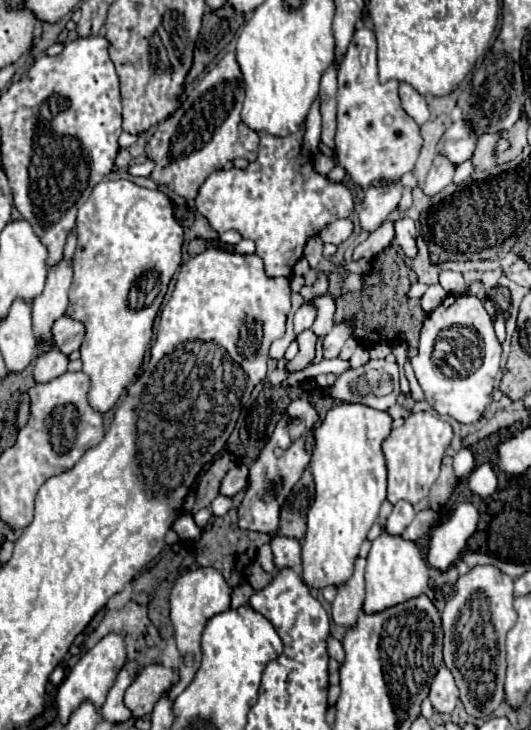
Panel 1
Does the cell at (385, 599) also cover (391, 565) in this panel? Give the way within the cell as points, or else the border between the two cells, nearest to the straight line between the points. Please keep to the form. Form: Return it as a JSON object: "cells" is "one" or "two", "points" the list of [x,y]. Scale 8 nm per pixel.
{"cells":"one","points":[[387,584]]}

